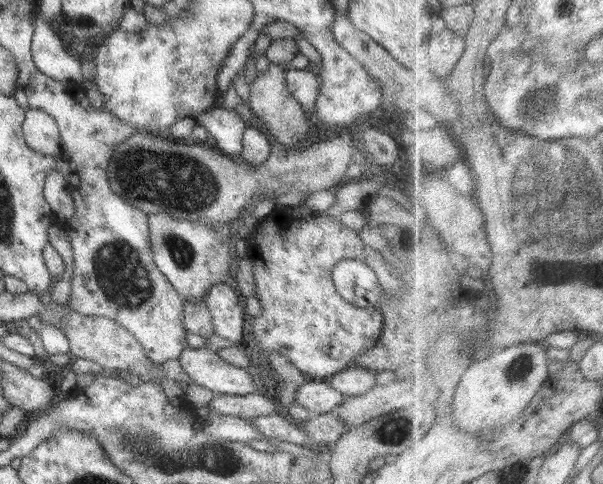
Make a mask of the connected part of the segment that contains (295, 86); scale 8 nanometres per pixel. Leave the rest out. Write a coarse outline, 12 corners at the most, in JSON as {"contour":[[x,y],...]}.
{"contour":[[285,69],[286,86],[306,114],[314,113],[320,76]]}

